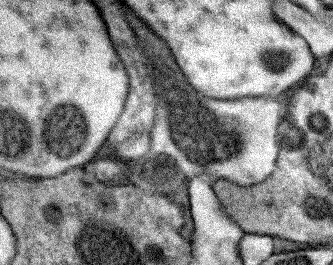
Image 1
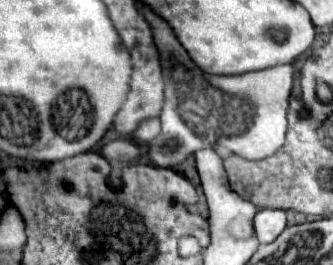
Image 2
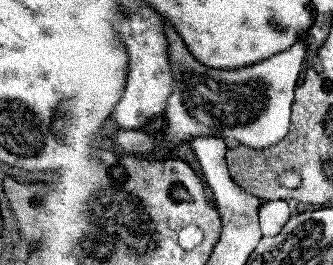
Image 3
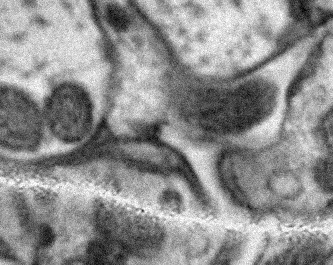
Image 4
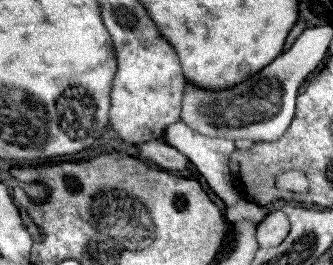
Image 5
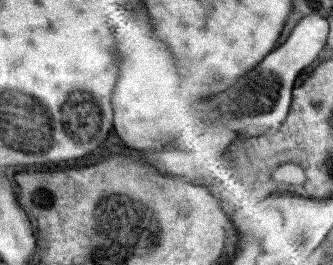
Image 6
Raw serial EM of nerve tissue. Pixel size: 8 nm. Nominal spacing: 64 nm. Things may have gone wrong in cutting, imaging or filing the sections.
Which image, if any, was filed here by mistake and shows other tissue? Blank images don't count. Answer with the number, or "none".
none

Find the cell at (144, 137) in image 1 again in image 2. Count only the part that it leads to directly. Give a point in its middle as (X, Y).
(149, 129)

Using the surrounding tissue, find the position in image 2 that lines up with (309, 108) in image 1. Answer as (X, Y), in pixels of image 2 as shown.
(315, 80)

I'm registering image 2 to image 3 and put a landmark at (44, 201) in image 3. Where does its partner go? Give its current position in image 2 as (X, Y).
(43, 192)

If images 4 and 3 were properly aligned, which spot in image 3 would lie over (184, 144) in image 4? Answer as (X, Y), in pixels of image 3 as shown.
(193, 136)

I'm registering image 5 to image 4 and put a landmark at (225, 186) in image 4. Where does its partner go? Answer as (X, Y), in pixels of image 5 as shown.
(232, 186)

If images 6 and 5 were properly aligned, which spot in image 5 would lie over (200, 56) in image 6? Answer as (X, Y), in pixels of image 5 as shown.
(204, 62)

